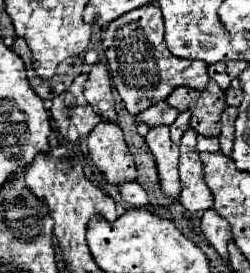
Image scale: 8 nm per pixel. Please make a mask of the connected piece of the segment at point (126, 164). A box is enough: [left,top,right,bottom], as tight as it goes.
[88,122,136,184]

